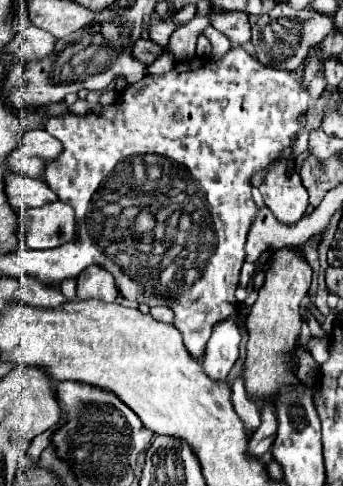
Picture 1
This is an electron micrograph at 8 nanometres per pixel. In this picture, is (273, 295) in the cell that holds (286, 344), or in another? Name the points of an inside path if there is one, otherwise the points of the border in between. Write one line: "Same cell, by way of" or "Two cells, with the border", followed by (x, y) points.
Same cell, by way of (279, 323)

